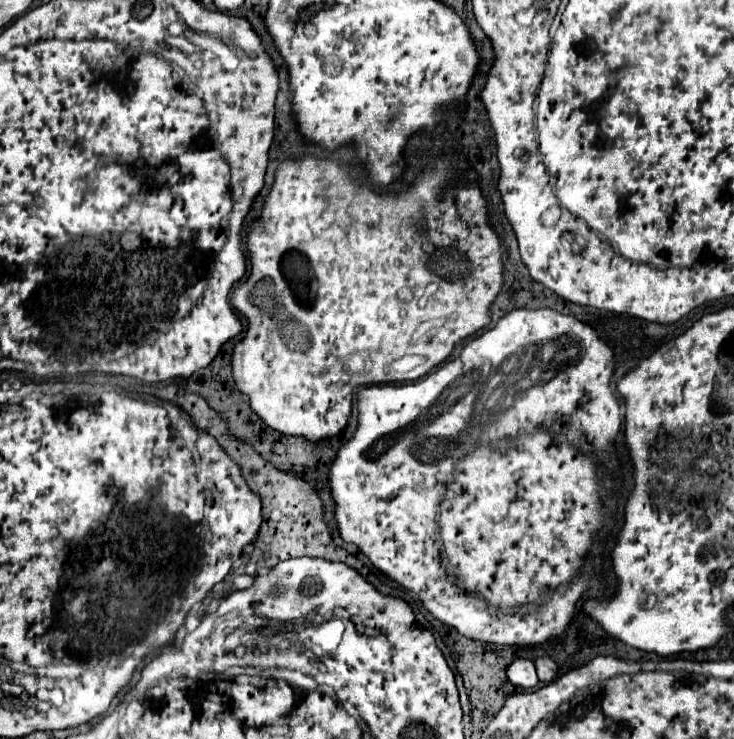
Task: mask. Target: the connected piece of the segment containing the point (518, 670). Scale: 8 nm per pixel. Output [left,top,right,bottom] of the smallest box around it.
[507,658,539,690]

